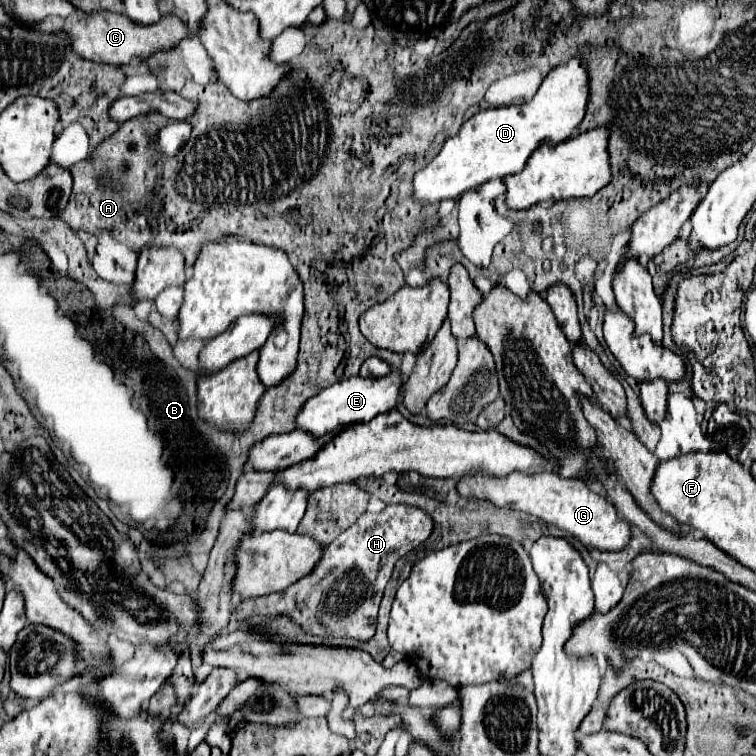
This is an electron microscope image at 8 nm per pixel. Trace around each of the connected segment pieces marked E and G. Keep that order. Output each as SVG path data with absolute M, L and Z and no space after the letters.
M394 370L382 378L352 376L342 382L334 382L334 384L322 388L312 398L308 398L306 404L296 412L294 422L300 430L312 434L314 438L322 438L326 434L340 432L342 428L346 428L350 424L370 422L374 416L388 412L390 408L396 406L400 386L402 386L402 372L394 372Z
M472 472L470 476L460 478L458 490L462 492L462 496L486 498L498 508L526 512L548 524L554 524L556 528L564 530L568 536L580 540L586 548L592 550L598 548L602 552L606 550L618 552L626 548L632 538L630 524L624 518L618 518L616 508L604 496L590 490L588 482L580 478L562 478L554 472L542 472L542 474L512 472L506 478L490 478L488 474Z

